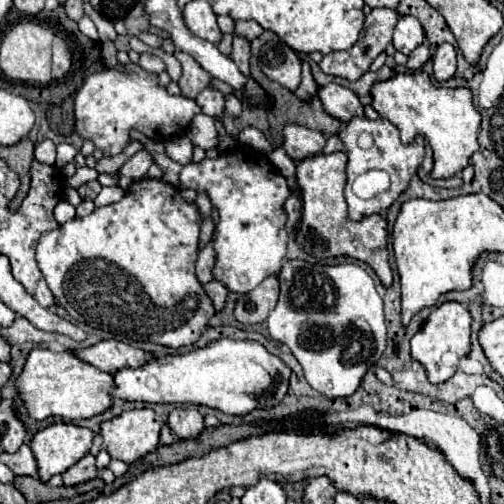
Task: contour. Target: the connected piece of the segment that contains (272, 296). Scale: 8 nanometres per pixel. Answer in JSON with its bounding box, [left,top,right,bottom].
[234,276,280,326]

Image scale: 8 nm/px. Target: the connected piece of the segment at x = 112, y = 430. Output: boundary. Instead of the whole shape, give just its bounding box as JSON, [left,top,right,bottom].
[102,406,160,464]

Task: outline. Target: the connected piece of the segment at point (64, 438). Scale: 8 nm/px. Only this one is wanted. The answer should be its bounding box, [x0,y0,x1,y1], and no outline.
[30,422,94,482]

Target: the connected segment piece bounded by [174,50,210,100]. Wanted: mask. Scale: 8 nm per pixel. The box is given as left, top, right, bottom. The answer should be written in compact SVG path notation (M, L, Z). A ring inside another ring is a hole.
M176 50L174 56L182 64L182 78L178 82L180 94L194 100L198 96L198 92L202 92L210 84L210 74L192 56L188 56L188 54L180 52L180 50Z

